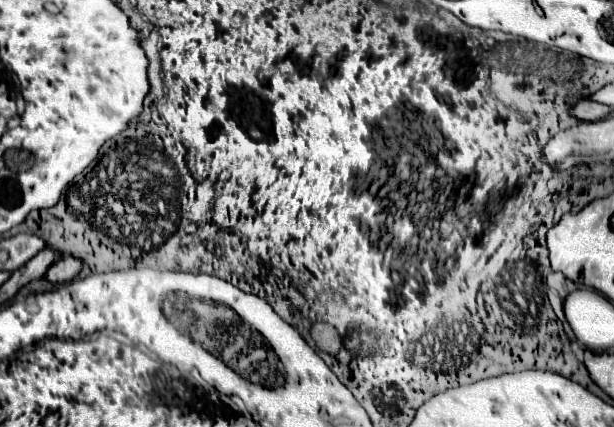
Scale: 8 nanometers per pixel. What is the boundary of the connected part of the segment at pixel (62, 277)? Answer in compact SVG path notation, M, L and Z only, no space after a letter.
M63 257L55 265L51 265L51 269L45 273L45 279L51 281L51 283L67 283L67 281L75 279L79 271L81 271L81 261L79 259Z

